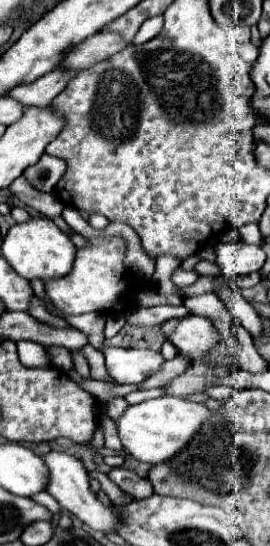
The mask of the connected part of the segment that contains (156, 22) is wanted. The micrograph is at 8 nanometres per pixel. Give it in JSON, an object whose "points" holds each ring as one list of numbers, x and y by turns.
{"points":[[153,16,149,20,145,20,137,32,137,36,133,38,133,44,141,44,145,40,151,40,153,36,157,36,163,30,163,16]]}

